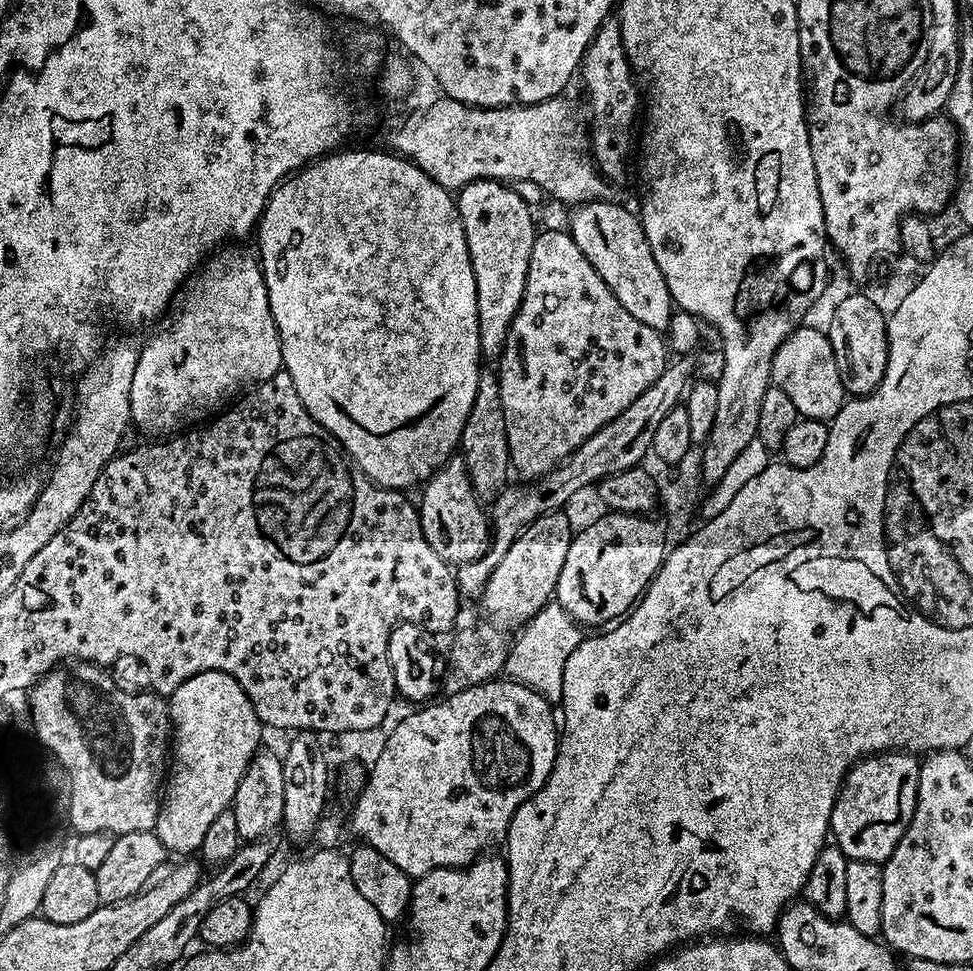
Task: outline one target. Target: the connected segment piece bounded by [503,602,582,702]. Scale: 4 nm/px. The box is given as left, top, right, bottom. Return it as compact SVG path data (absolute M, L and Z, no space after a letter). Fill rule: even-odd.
M550 602L534 618L524 625L520 636L509 647L508 660L504 664L503 671L507 679L516 680L519 684L525 684L541 692L549 702L560 700L562 694L562 674L566 670L566 658L578 650L582 639L581 625L562 610L562 606L555 602Z

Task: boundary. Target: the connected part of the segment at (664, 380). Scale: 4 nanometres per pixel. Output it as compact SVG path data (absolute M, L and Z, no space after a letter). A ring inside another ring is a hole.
M691 359L673 360L673 364L671 361L664 367L658 379L649 388L642 390L642 394L638 394L638 398L634 398L634 402L630 402L630 406L626 406L626 410L622 410L618 418L606 422L602 430L590 434L590 438L586 438L586 442L575 448L557 468L551 468L545 476L538 476L531 482L520 482L517 488L505 487L491 501L488 549L474 562L466 562L455 569L456 585L460 588L461 597L479 597L490 574L494 574L494 568L498 566L498 562L502 562L502 554L510 550L510 546L523 534L526 526L534 523L539 516L563 509L563 504L570 503L583 488L588 488L591 484L592 487L599 485L608 476L645 463L644 455L648 456L652 451L654 434L657 433L662 418L683 401L693 379Z

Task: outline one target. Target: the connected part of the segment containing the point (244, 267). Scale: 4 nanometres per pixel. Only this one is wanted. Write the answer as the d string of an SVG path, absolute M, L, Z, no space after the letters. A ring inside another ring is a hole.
M228 250L217 251L212 258L216 260L209 259L195 273L194 279L187 285L188 293L187 288L183 293L180 313L157 336L143 341L128 397L132 424L148 435L145 437L168 438L183 433L215 417L249 386L269 380L283 369L282 342L278 338L274 314L270 314L270 298L263 271L259 263L253 257L251 260L246 253L224 251Z

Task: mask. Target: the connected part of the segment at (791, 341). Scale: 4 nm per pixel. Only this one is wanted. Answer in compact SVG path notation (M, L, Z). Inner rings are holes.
M808 327L795 328L778 346L772 359L771 383L790 397L803 419L830 422L842 410L846 393L827 331Z

